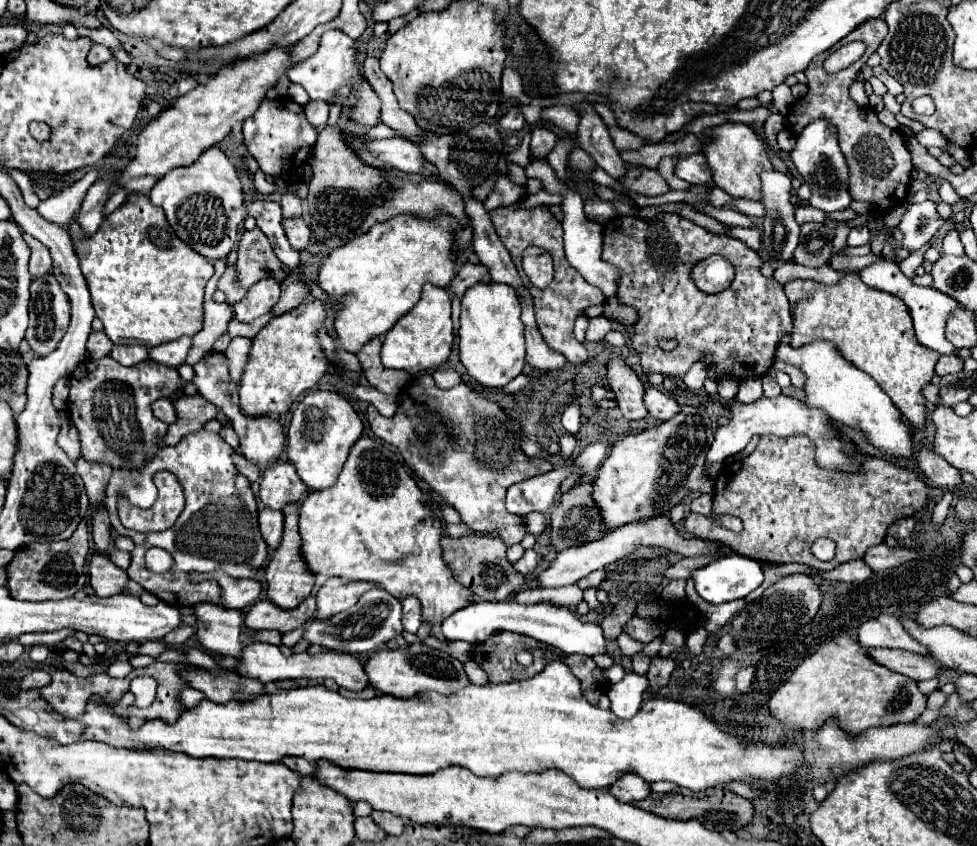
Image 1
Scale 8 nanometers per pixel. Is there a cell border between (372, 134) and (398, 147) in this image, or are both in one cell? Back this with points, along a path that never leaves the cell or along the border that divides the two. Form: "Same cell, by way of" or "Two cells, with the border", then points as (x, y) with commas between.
Two cells, with the border (369, 142), (372, 142), (374, 140), (393, 138), (394, 136), (400, 137)

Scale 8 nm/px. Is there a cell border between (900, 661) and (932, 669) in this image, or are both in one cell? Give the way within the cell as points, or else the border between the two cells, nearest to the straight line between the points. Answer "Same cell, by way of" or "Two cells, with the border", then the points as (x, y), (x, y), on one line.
Same cell, by way of (923, 666)

